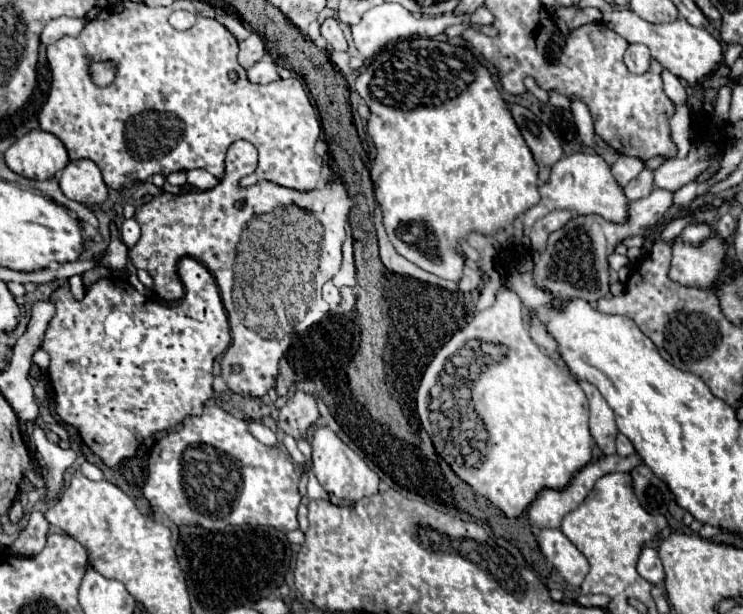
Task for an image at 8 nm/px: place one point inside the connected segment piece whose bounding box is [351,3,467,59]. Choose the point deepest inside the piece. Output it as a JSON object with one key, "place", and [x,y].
{"place":[389,22]}

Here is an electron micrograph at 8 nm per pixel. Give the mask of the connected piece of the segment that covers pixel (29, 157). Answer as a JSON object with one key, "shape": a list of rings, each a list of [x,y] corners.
{"shape":[[[35,129],[5,151],[5,163],[11,171],[27,179],[45,181],[55,177],[69,163],[69,155],[55,135]]]}

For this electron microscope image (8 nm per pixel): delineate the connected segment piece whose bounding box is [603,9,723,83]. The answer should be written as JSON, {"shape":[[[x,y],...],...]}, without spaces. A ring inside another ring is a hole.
{"shape":[[[615,9],[609,13],[603,13],[603,23],[615,33],[619,33],[621,37],[625,37],[629,43],[647,45],[651,49],[653,59],[657,59],[667,71],[671,71],[679,79],[685,79],[687,83],[697,83],[701,77],[713,73],[723,59],[721,43],[707,29],[693,27],[683,17],[671,23],[649,23],[639,15],[631,13],[629,9]]]}

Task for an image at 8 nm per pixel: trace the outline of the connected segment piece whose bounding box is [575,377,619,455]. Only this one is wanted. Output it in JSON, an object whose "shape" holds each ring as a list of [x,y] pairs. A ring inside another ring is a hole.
{"shape":[[[575,377],[575,381],[581,385],[581,389],[585,391],[587,399],[589,399],[589,411],[591,411],[589,429],[591,429],[595,443],[599,445],[599,449],[605,455],[613,455],[615,453],[615,437],[619,433],[619,429],[615,425],[613,409],[607,405],[607,401],[603,401],[603,395],[599,393],[599,389],[595,389],[595,385],[591,385],[579,377]]]}

